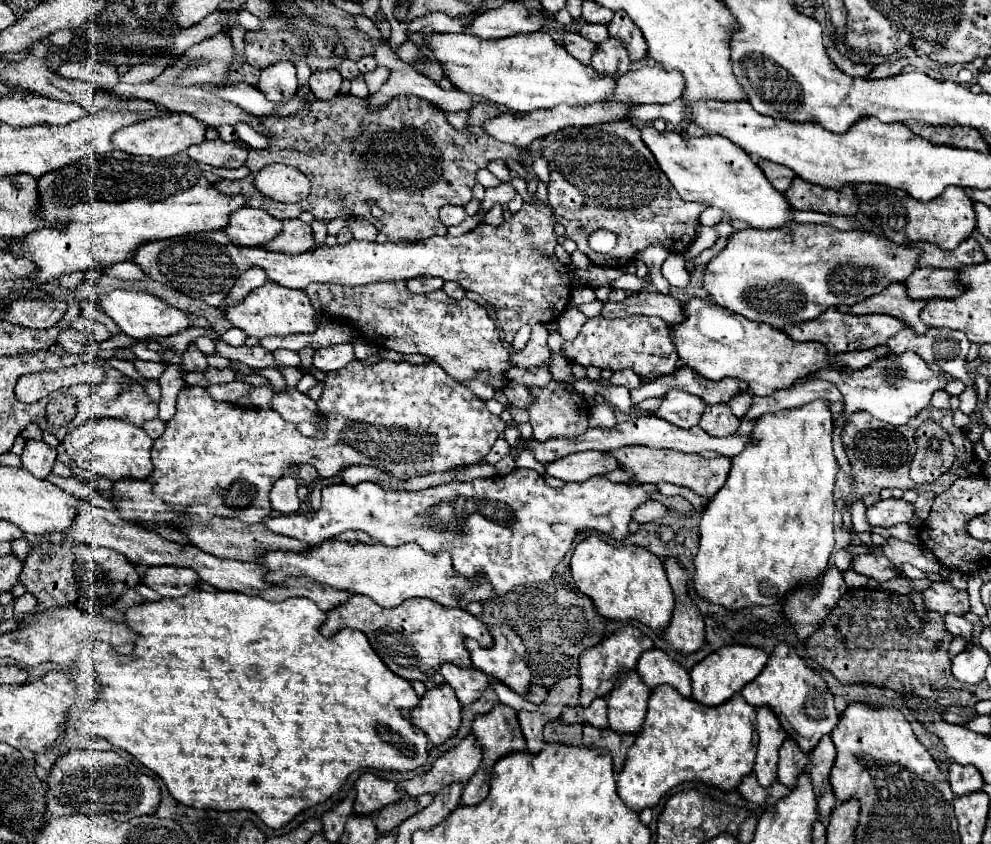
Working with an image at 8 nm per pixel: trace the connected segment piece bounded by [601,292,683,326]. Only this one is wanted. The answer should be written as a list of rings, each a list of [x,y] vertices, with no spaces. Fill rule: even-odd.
[[[639,292],[617,304],[605,302],[605,308],[601,314],[603,316],[647,314],[647,316],[659,316],[669,326],[675,326],[683,322],[683,304],[669,294],[665,296],[665,294],[653,294],[653,292]]]

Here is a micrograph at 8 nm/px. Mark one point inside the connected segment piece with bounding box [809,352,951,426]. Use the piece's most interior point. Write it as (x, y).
(893, 389)

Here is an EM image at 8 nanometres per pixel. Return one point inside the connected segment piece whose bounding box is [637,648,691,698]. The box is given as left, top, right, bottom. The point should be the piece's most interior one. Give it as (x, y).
(655, 668)

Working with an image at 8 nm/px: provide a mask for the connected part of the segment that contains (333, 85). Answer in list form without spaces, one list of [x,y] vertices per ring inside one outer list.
[[[325,70],[325,72],[313,72],[309,80],[309,90],[319,96],[319,100],[331,100],[339,94],[341,88],[341,74],[337,70]]]

